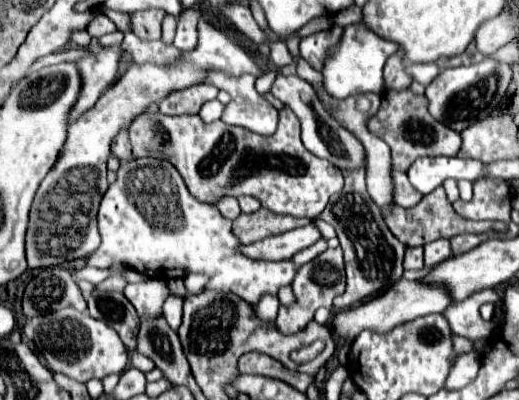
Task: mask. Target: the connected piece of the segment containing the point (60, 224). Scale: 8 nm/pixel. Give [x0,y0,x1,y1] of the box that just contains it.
[26,19,264,269]

